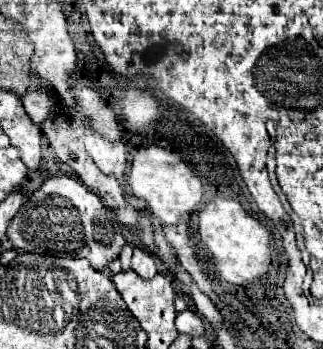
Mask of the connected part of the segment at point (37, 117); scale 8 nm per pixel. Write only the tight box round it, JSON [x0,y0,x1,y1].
[22,92,54,124]

